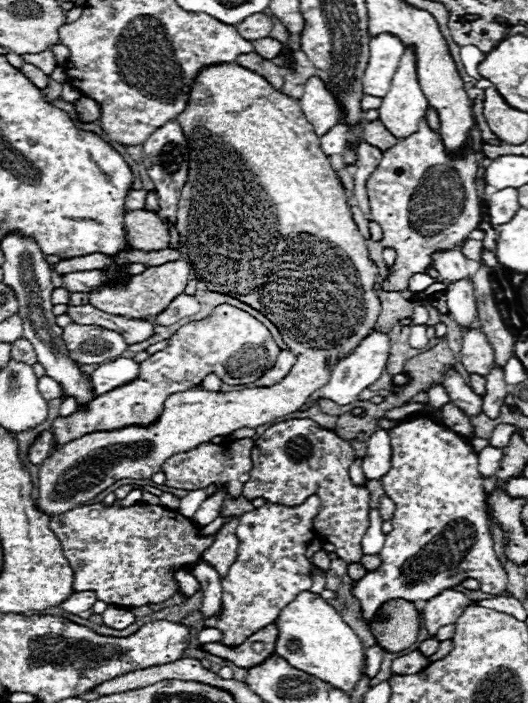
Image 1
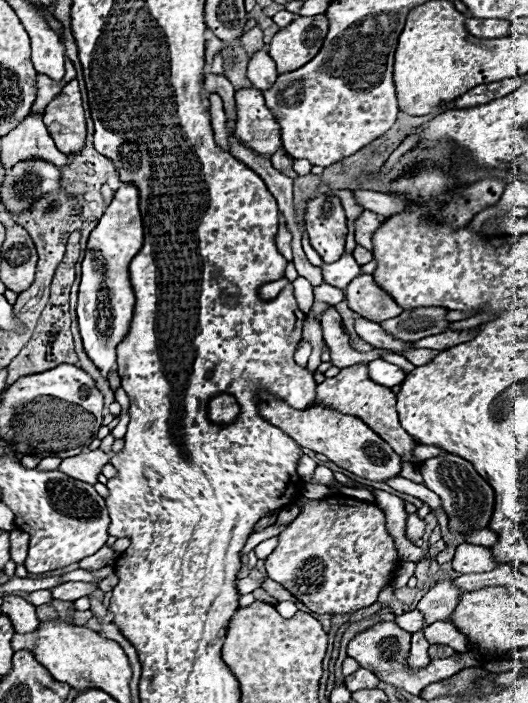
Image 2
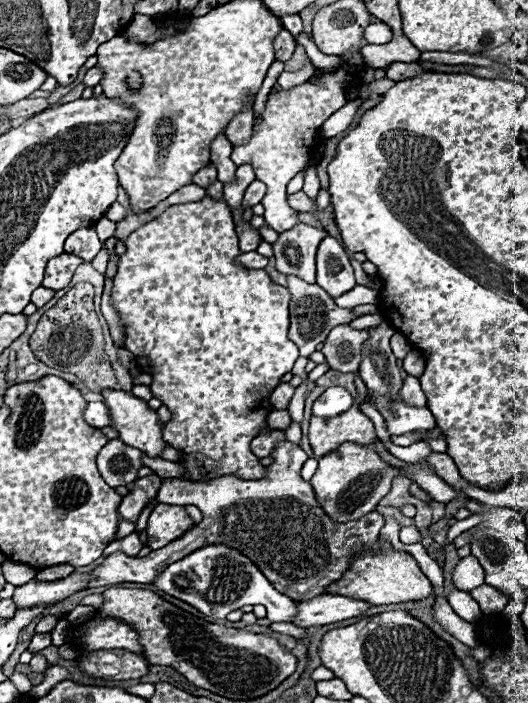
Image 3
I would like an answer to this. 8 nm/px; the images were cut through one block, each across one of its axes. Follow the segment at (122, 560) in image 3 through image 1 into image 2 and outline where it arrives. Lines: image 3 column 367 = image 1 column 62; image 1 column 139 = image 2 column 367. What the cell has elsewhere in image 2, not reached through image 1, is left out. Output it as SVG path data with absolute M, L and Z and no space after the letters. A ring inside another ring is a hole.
M342 494L322 500L298 496L296 506L300 506L298 518L278 534L274 552L264 560L268 578L282 584L316 614L352 614L374 604L402 562L394 538L386 530L384 512Z

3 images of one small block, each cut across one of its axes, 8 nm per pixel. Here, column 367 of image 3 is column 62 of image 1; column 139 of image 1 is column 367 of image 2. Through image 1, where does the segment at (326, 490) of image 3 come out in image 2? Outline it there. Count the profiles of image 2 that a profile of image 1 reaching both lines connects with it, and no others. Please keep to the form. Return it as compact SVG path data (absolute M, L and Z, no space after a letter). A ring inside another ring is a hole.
M370 274L356 276L345 289L345 299L354 312L372 322L384 322L402 312L402 308L378 288ZM262 394L260 414L266 420L270 420L274 426L282 428L302 448L324 454L328 460L332 460L340 468L350 470L356 476L376 480L376 482L386 482L390 478L396 478L402 470L400 456L356 416L346 416L346 414L340 414L340 412L326 408L326 406L312 406L308 410L294 410L268 394Z

